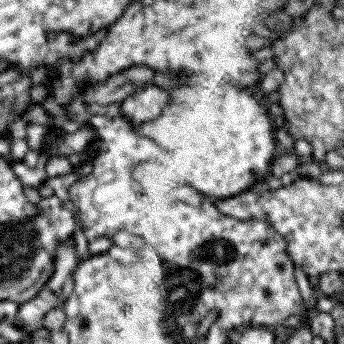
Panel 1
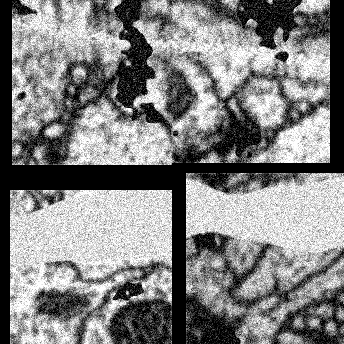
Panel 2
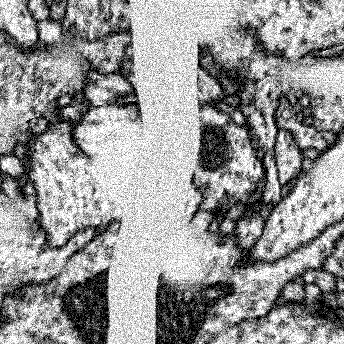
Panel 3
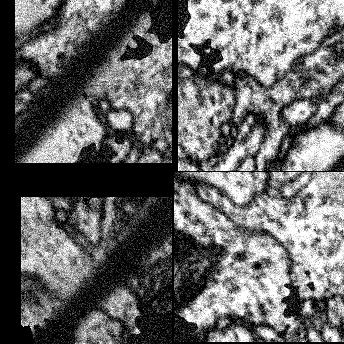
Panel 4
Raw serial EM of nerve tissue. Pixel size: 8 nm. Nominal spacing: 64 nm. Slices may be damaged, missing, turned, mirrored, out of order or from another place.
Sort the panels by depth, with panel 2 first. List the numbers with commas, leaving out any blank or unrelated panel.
2, 3, 4, 1

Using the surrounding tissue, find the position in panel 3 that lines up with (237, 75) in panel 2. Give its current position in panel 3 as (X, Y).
(267, 127)

